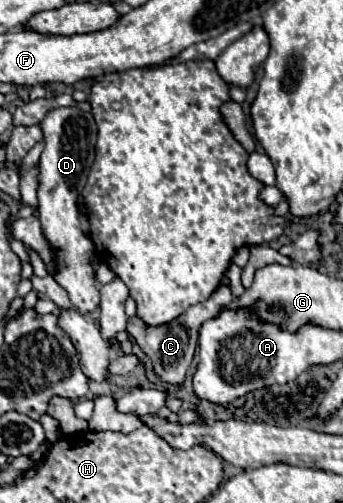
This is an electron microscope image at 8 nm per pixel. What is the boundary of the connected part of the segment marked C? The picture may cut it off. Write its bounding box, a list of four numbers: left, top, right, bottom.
[127,287,237,383]

